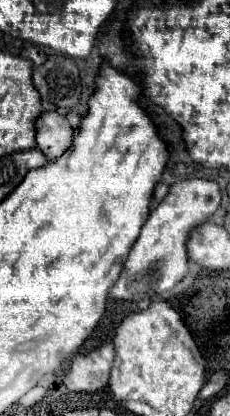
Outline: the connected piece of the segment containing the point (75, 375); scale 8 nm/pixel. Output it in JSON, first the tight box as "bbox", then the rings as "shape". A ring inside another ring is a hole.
{"bbox":[64,344,114,392],"shape":[[[102,344],[88,354],[76,354],[64,376],[64,384],[76,392],[92,392],[108,386],[110,368],[114,362],[114,344]]]}

